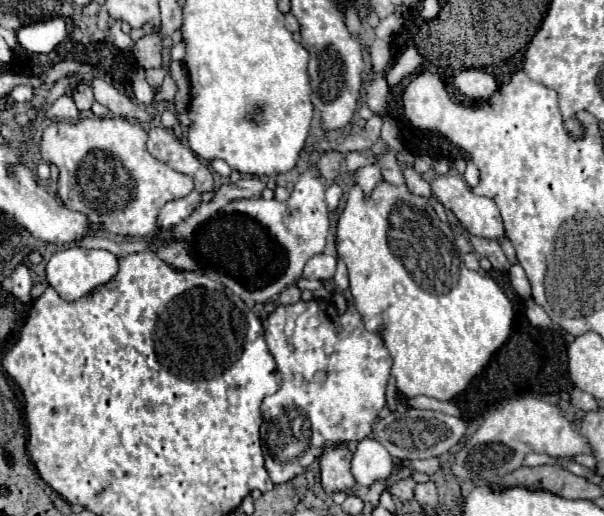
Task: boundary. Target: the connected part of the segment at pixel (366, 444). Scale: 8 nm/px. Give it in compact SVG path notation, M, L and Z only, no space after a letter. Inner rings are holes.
M364 438L352 458L352 474L358 486L372 486L378 480L386 480L394 472L394 458L374 438Z

